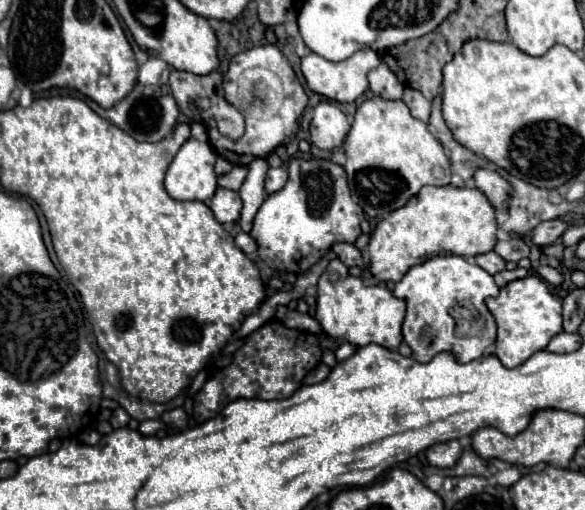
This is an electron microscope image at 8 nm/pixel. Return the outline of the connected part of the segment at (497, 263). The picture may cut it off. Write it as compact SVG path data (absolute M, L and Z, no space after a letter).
M486 252L486 254L480 254L474 258L474 262L484 268L488 274L496 274L500 270L506 268L506 260L502 260L496 252Z

